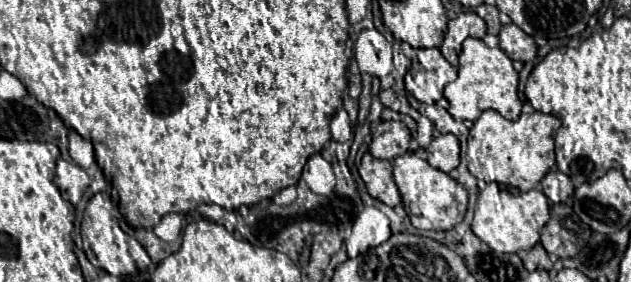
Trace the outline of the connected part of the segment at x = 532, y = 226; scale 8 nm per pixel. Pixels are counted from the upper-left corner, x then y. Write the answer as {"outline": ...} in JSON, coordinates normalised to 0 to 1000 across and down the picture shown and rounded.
{"outline":[[[780,645],[758,695],[748,823],[780,887],[815,901],[821,887],[840,887],[856,851],[856,809],[868,787],[868,766],[872,766],[872,730],[856,674],[840,674],[818,695],[799,681],[786,645]]]}

